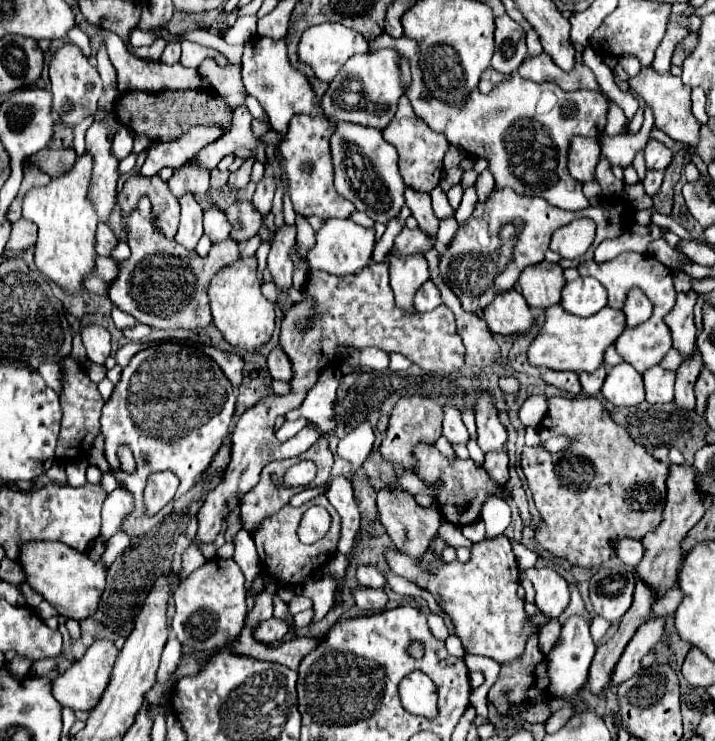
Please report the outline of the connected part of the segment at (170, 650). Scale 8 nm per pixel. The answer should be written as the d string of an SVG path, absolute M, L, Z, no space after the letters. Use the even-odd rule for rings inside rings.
M170 636L170 638L168 638L168 642L166 642L166 648L164 648L164 652L162 652L160 668L158 668L158 672L156 672L158 682L166 682L166 680L174 674L174 670L176 670L176 666L178 666L180 656L182 656L180 642L178 642L174 636Z

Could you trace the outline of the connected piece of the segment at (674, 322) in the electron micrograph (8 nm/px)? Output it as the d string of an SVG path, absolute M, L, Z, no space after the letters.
M680 292L676 296L674 308L664 318L664 322L672 332L674 346L682 356L690 356L696 344L696 326L694 326L696 300L698 300L696 292Z

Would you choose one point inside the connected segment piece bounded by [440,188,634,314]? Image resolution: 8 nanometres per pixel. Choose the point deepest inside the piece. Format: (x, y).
(509, 232)

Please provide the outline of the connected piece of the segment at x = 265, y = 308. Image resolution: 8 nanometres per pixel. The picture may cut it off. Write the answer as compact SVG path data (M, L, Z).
M238 258L236 262L224 266L214 274L208 296L210 296L210 308L212 308L212 320L216 328L224 334L224 340L228 344L234 344L242 350L254 350L266 344L274 332L274 304L266 300L260 292L262 282L256 276L258 264L256 258Z

